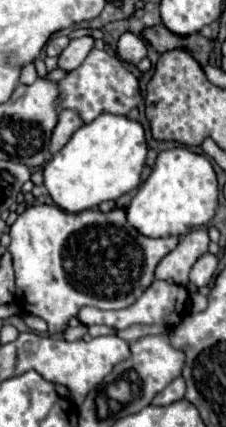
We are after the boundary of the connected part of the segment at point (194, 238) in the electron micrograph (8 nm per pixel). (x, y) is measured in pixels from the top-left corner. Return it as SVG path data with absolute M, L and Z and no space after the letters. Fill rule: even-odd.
M204 228L192 230L186 236L180 238L178 246L168 252L156 266L156 278L158 280L174 280L176 284L186 286L188 284L188 272L192 264L208 252L208 232Z

